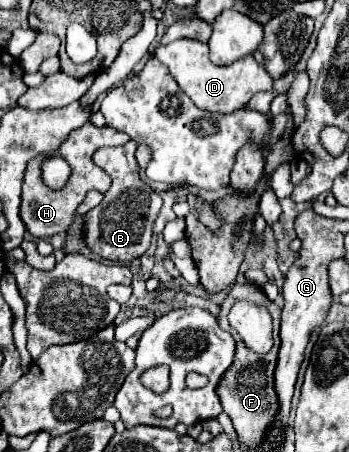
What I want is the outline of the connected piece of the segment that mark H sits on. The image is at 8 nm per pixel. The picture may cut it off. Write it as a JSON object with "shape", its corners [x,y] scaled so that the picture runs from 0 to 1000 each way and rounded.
{"shape":[[[244,272],[238,281],[209,285],[163,334],[181,352],[192,352],[192,361],[209,374],[203,396],[198,396],[198,405],[181,423],[135,418],[117,400],[117,374],[112,374],[117,356],[112,356],[112,347],[89,352],[83,365],[77,365],[77,378],[72,378],[72,400],[66,400],[66,423],[60,423],[60,462],[54,462],[60,489],[72,493],[72,507],[106,529],[146,524],[146,520],[163,520],[163,515],[186,515],[198,507],[198,498],[209,493],[209,471],[232,454],[232,445],[244,440],[249,423],[261,423],[261,418],[307,423],[312,409],[318,409],[312,387],[266,361],[261,343],[284,325],[335,325],[335,321],[358,321],[364,312],[370,312],[370,303],[358,294],[341,294],[341,290],[330,290],[324,281],[307,281],[307,277],[301,281],[272,281],[266,272]]]}

